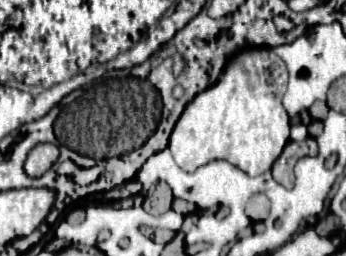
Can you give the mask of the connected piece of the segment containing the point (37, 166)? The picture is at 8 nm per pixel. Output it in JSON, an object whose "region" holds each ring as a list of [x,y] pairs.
{"region":[[[38,144],[30,150],[24,170],[28,176],[42,176],[46,170],[52,168],[52,164],[58,160],[60,150],[54,144]]]}

